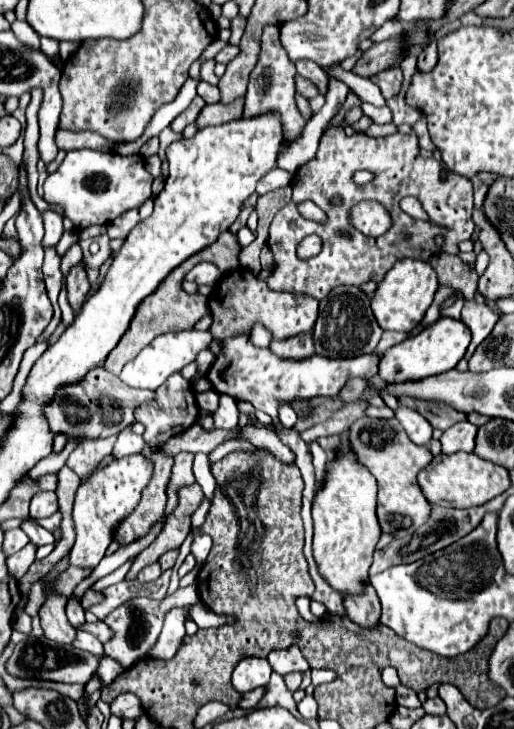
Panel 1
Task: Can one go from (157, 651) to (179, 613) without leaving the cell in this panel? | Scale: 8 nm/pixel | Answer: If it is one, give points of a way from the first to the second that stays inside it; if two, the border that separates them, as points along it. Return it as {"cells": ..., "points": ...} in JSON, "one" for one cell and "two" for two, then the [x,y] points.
{"cells":"one","points":[[167,632]]}

